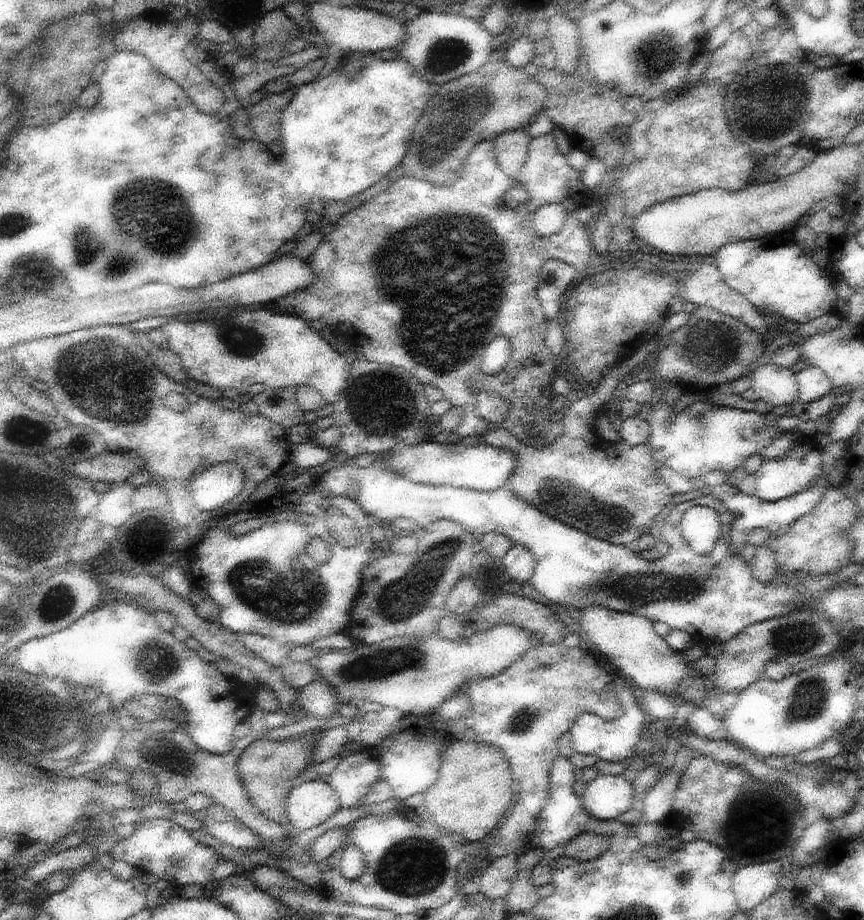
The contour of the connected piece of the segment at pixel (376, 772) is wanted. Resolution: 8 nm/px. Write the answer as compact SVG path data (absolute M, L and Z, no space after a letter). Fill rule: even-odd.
M362 749L344 756L328 777L328 782L338 794L342 809L346 810L358 809L364 796L381 779L382 768L378 760Z

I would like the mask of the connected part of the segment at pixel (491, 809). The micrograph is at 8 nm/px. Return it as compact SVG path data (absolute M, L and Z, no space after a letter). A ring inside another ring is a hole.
M460 736L450 742L442 750L442 764L440 773L434 786L425 793L425 810L438 826L461 835L469 842L487 842L492 833L500 826L501 821L513 805L517 795L515 781L511 772L510 762L502 752L492 744L477 742L468 736Z

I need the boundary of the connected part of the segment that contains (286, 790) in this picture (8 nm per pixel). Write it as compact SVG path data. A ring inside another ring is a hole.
M311 730L288 740L256 740L242 752L238 760L238 772L246 792L250 794L250 800L254 802L254 808L258 808L258 812L262 812L263 816L280 824L287 834L294 830L286 810L289 795L299 780L298 776L310 766L316 745L322 737L321 732Z

